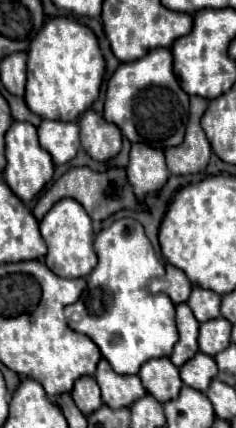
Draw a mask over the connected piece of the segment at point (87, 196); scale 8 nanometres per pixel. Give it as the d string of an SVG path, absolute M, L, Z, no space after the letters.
M73 167L73 169L69 169L65 175L61 175L61 177L39 197L39 201L37 201L35 209L33 209L33 215L41 221L43 215L53 207L53 203L57 203L59 199L65 199L65 197L71 197L71 199L79 201L95 223L99 223L99 221L111 217L113 213L117 213L117 211L121 211L121 209L145 211L145 205L143 205L131 191L123 191L121 197L109 201L109 199L105 197L105 187L109 185L109 181L111 181L109 175L105 175L105 173L101 173L101 171L93 171L93 169L89 169L89 167Z

